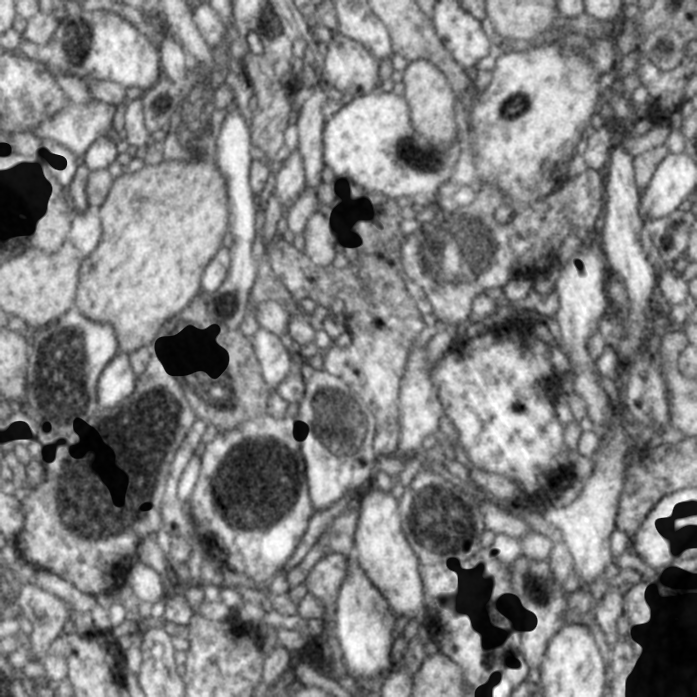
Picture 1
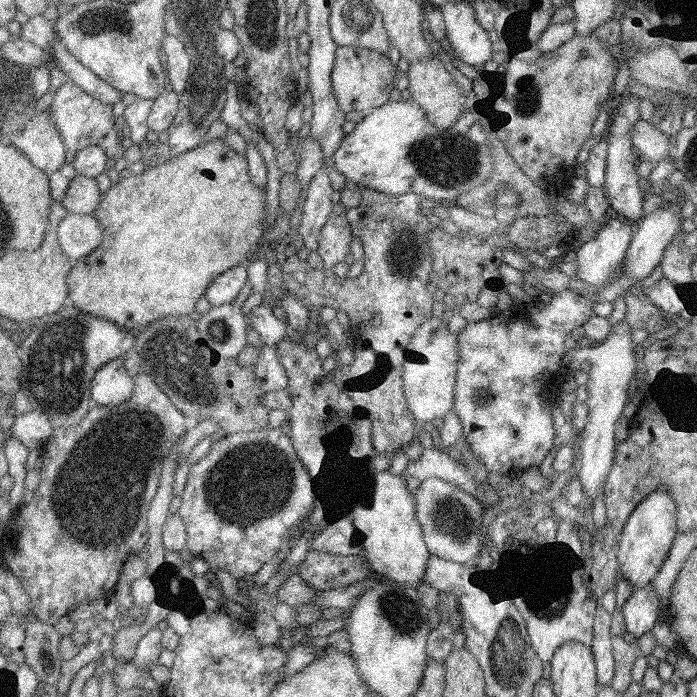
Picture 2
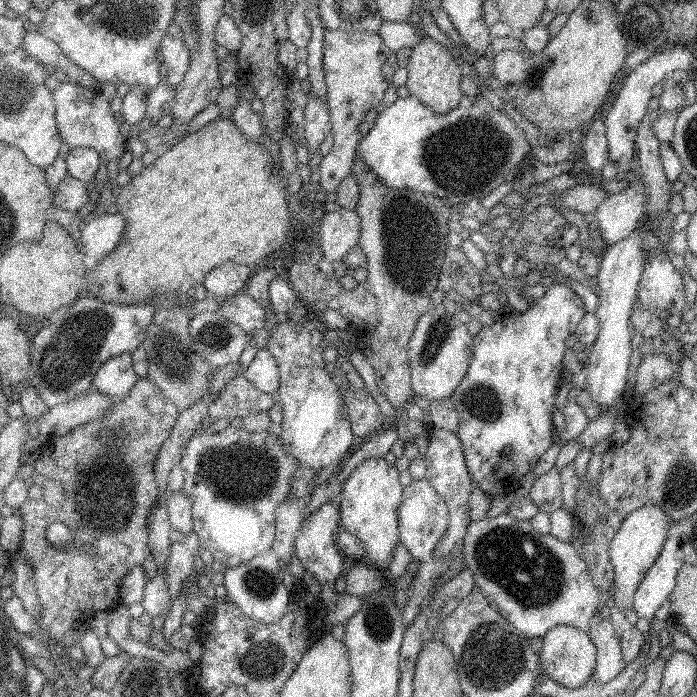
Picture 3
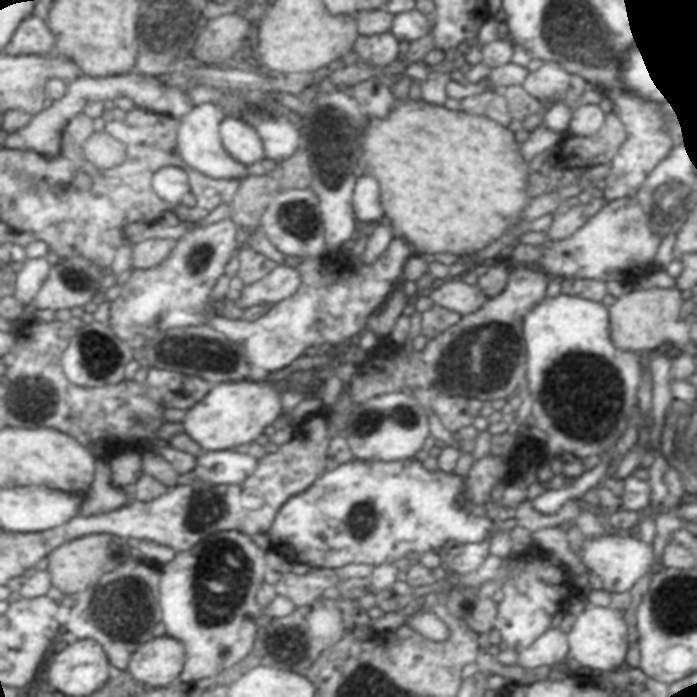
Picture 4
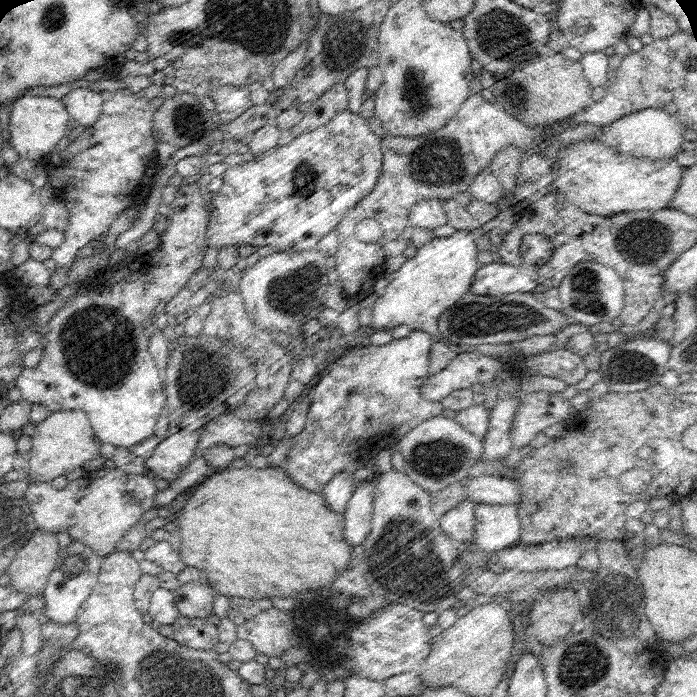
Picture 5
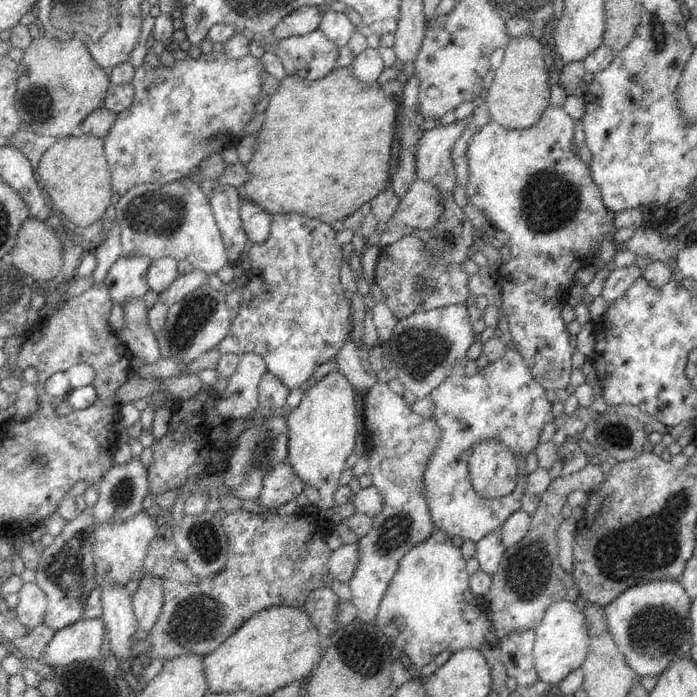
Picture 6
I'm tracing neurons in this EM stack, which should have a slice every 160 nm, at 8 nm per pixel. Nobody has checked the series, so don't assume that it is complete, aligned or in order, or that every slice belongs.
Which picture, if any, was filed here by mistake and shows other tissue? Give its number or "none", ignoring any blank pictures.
none

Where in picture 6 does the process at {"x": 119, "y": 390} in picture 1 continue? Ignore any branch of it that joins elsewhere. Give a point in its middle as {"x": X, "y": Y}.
{"x": 127, "y": 280}

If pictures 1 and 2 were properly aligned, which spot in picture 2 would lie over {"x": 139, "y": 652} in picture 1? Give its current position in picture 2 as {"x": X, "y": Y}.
{"x": 127, "y": 655}

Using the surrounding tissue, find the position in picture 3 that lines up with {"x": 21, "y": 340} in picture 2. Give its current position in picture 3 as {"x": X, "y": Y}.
{"x": 30, "y": 336}

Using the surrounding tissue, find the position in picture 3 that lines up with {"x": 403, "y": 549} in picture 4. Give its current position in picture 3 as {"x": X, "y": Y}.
{"x": 554, "y": 377}

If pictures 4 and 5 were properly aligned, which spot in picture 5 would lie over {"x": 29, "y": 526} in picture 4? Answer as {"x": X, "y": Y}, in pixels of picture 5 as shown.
{"x": 619, "y": 118}

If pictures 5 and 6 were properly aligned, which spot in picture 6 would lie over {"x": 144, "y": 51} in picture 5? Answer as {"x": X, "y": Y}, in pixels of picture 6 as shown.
{"x": 695, "y": 461}

